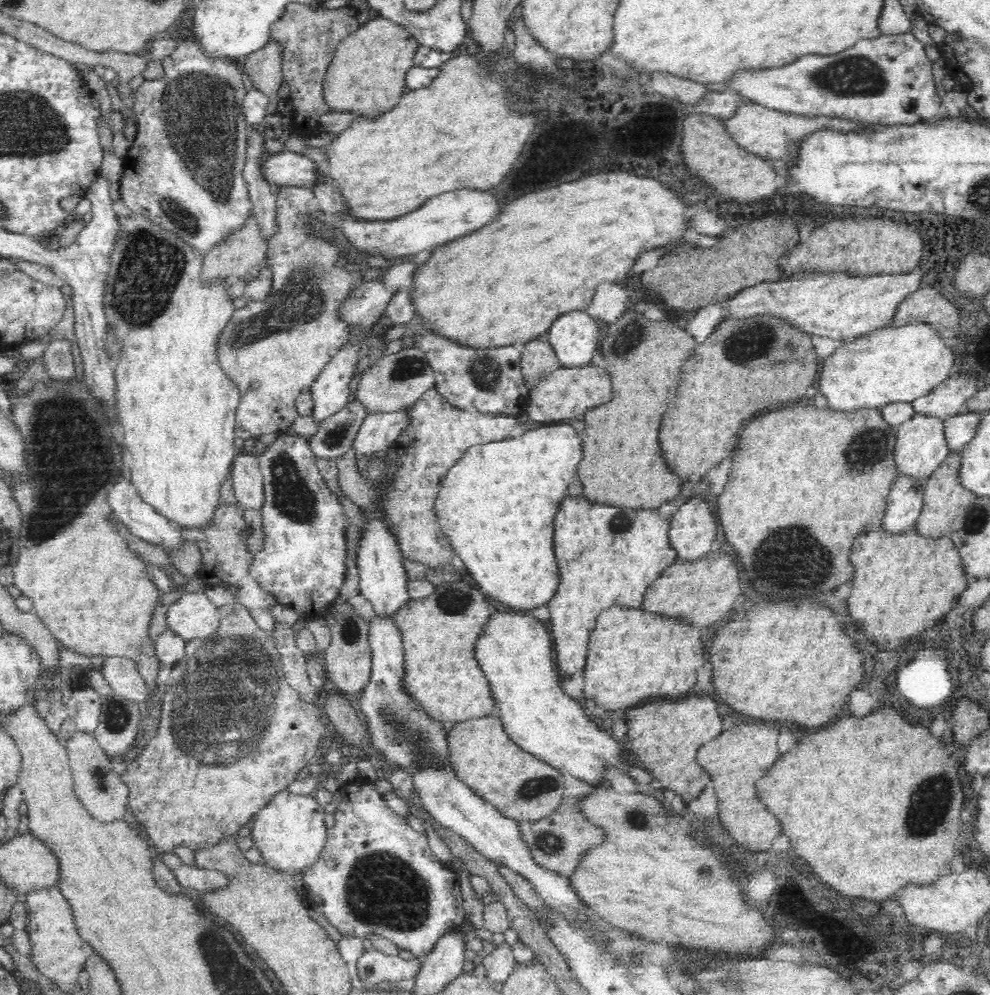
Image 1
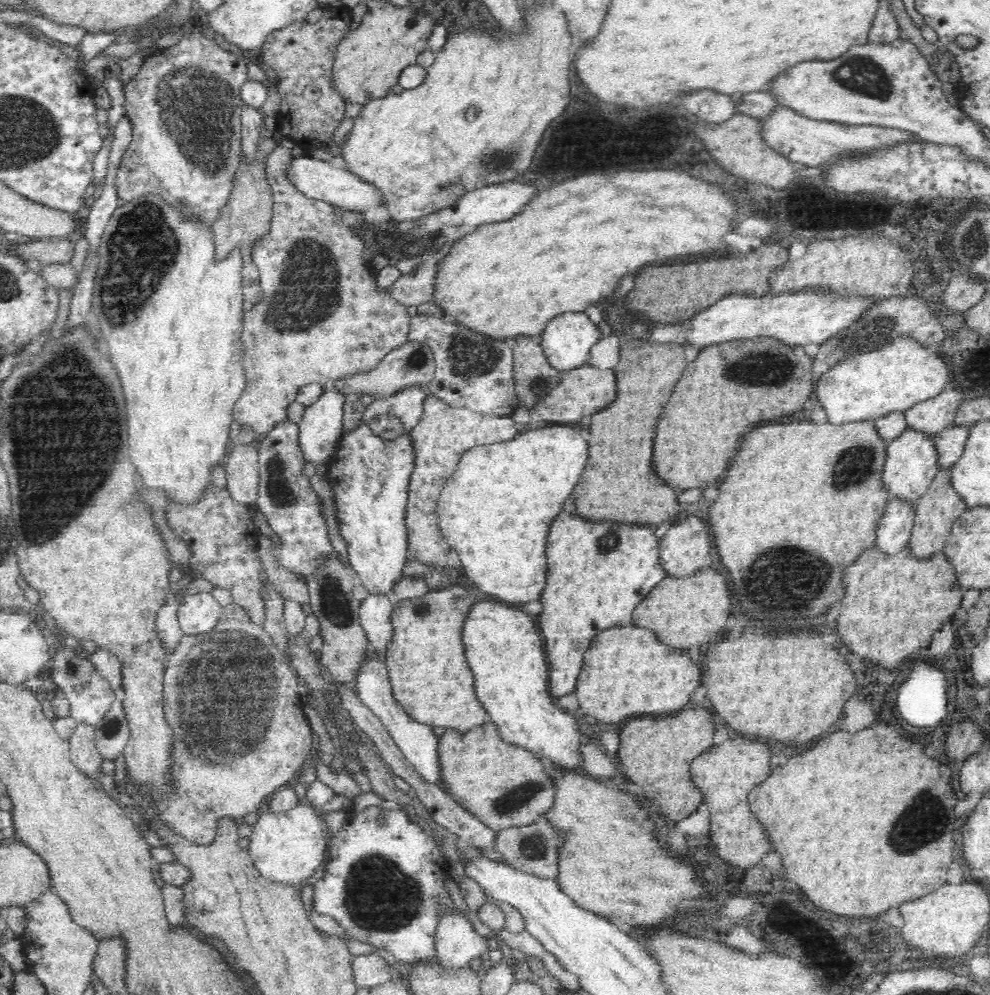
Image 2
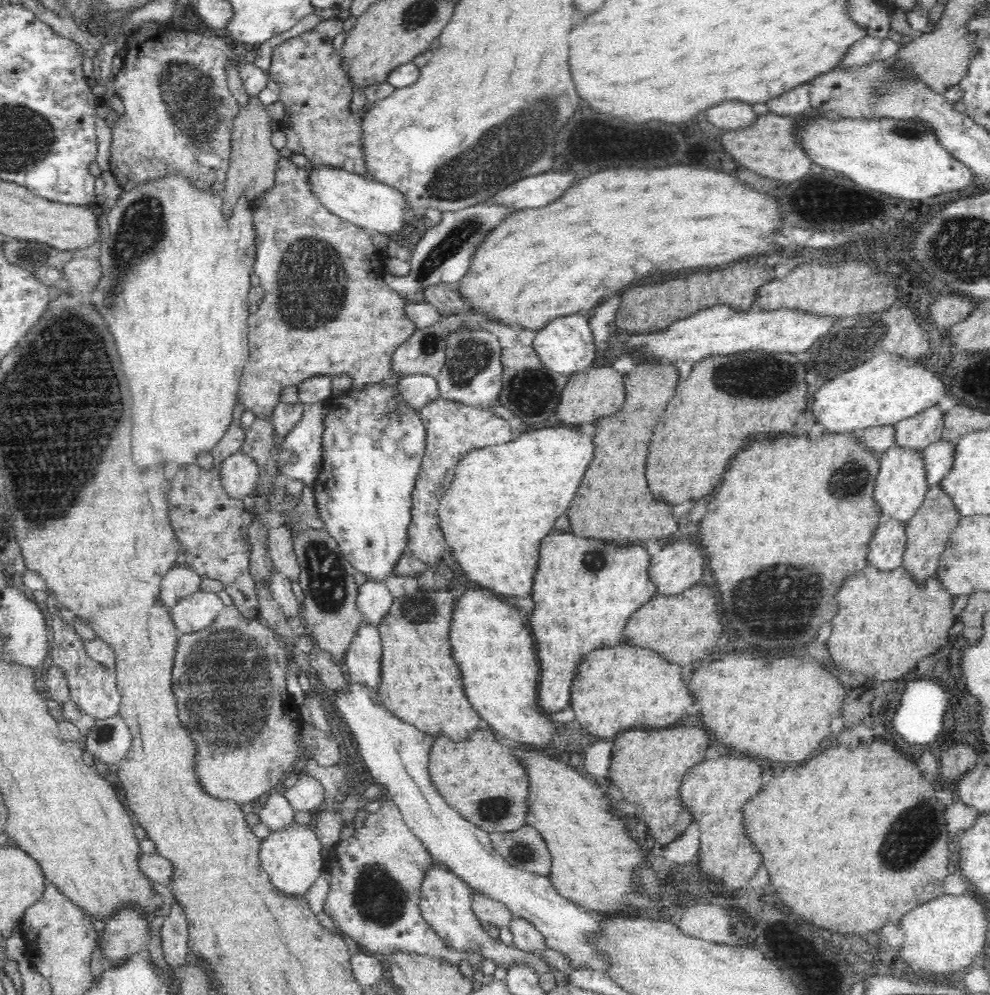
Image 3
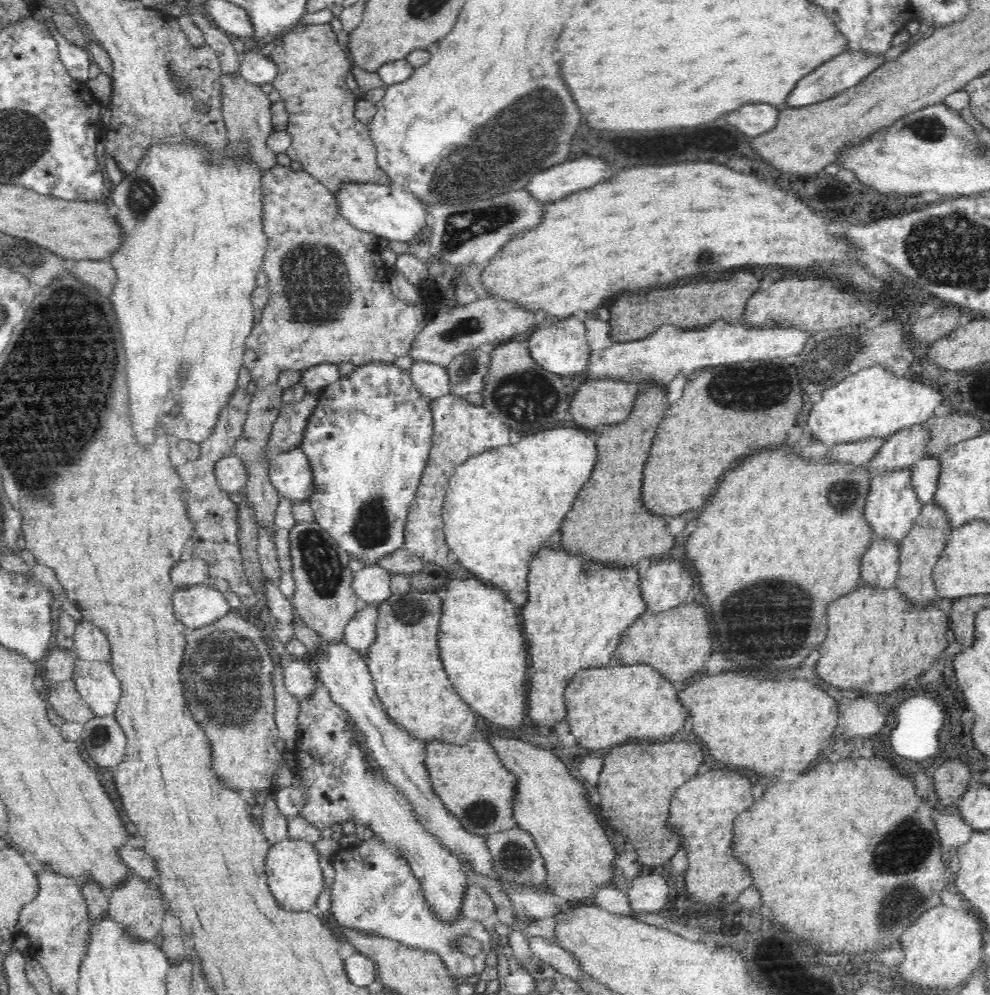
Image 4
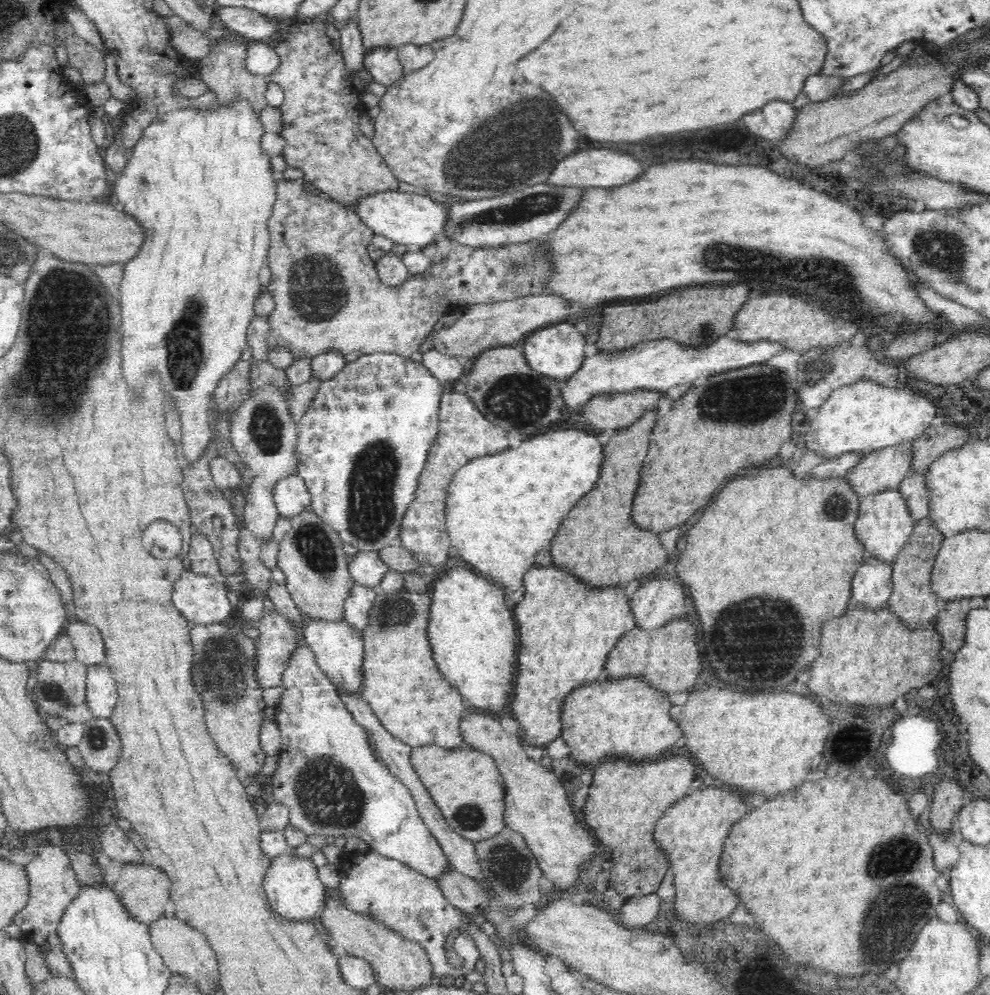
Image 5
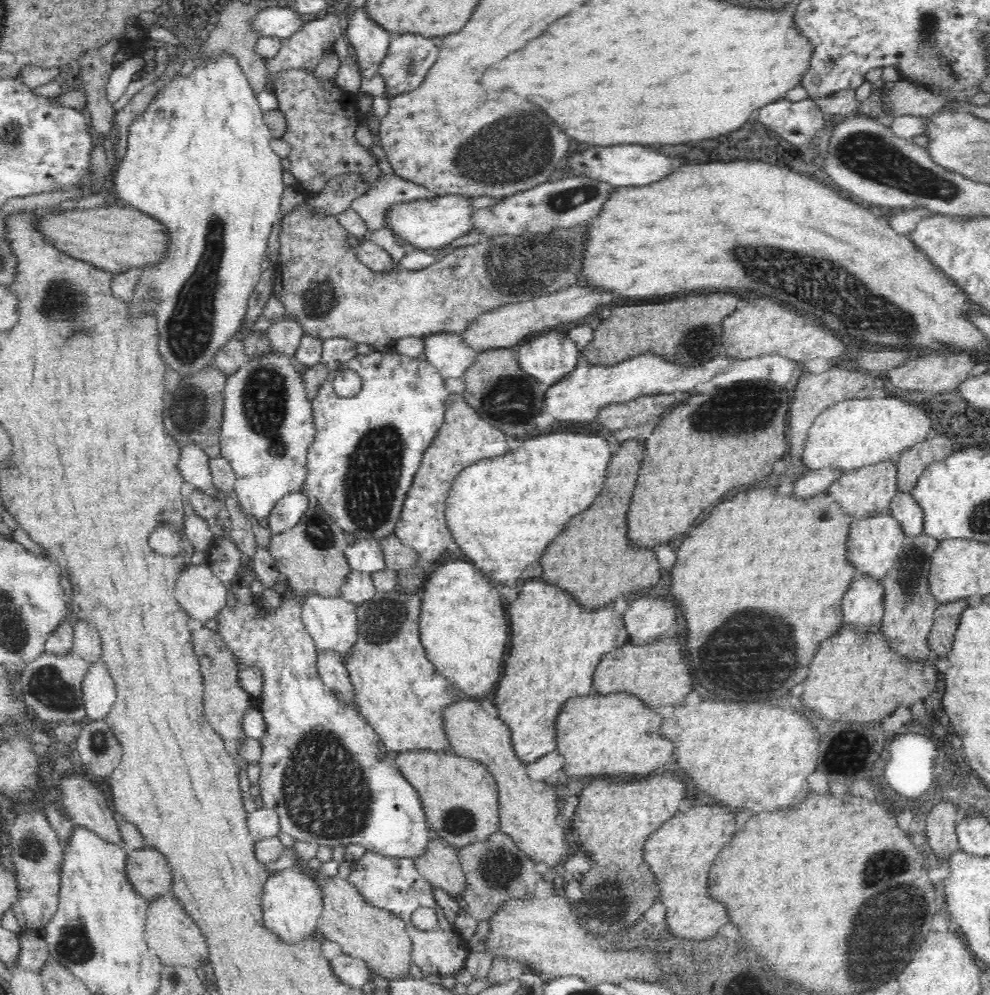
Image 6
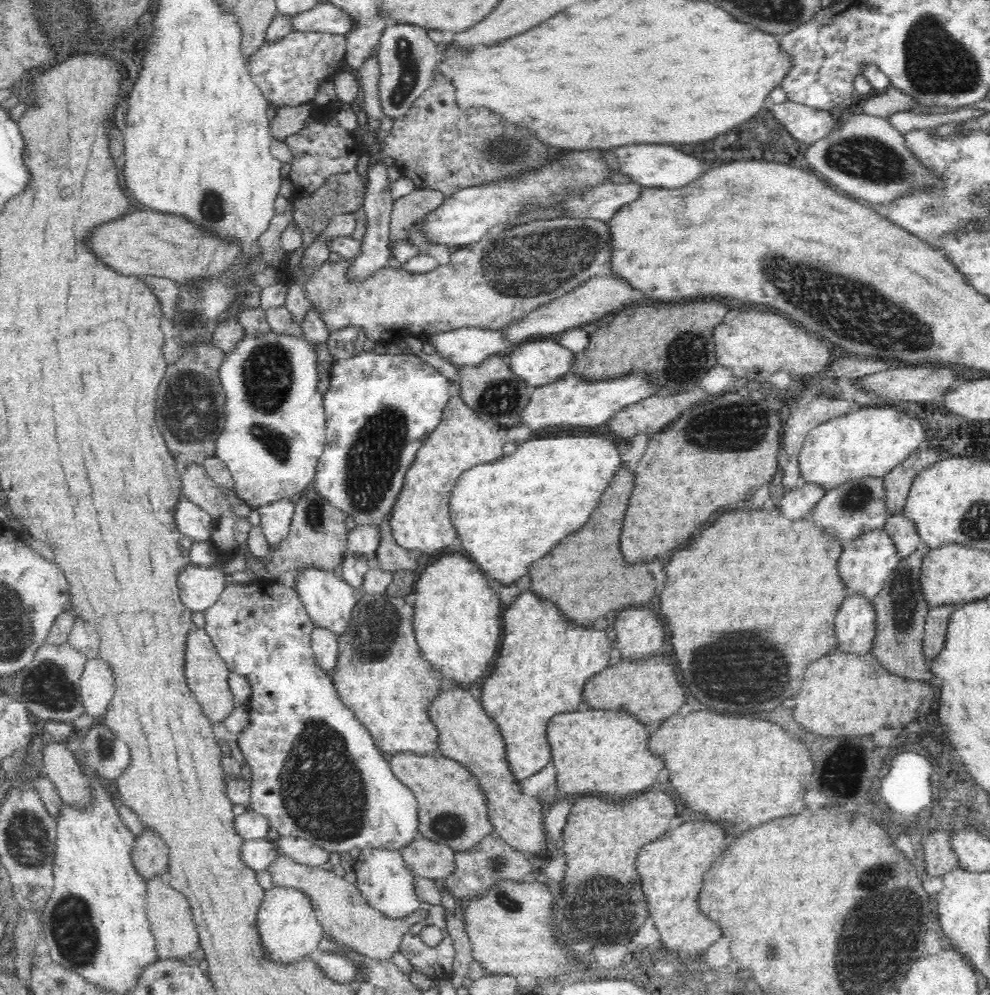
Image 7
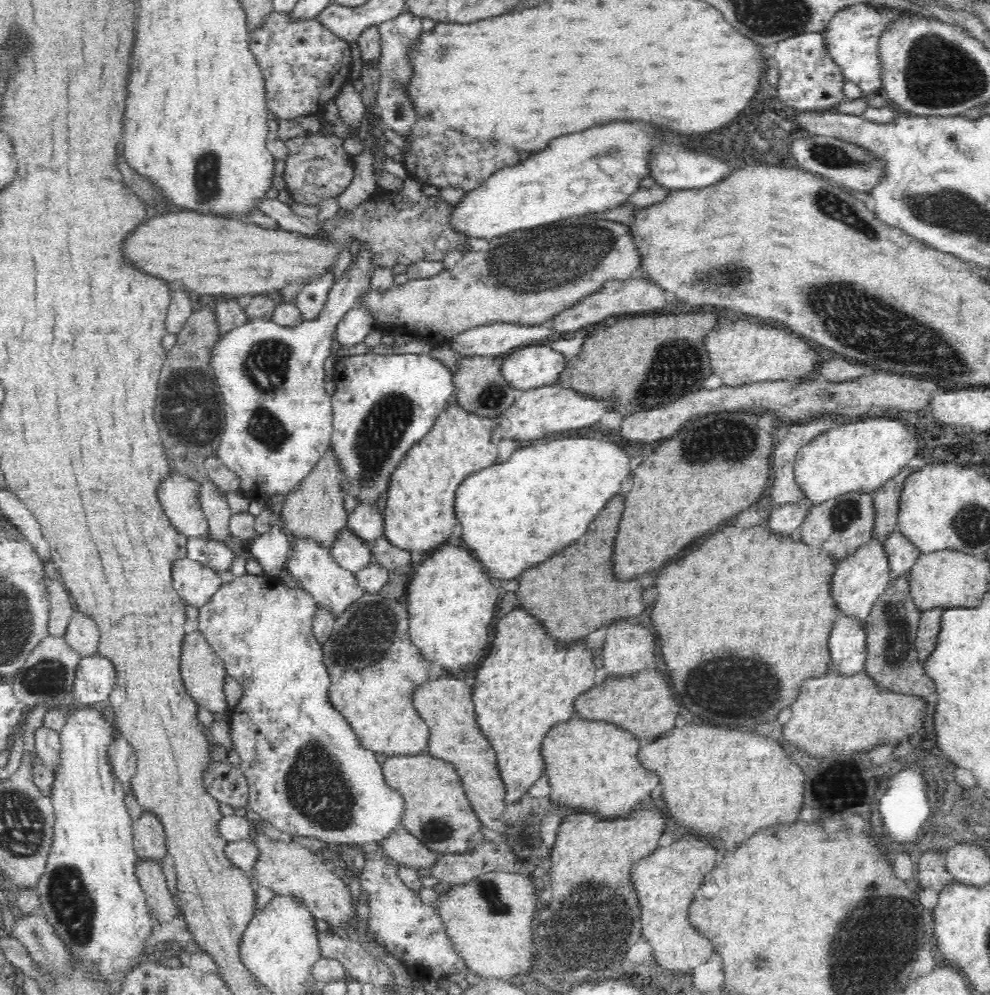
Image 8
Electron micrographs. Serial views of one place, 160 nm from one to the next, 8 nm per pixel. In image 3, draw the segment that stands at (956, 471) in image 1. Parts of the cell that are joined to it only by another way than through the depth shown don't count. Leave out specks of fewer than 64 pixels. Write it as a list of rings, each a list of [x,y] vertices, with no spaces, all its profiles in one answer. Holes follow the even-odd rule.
[[[941,483],[931,487],[924,502],[918,507],[914,516],[906,522],[907,544],[903,554],[903,565],[920,583],[936,574],[940,557],[948,544],[948,538],[961,517],[954,499],[943,490]]]

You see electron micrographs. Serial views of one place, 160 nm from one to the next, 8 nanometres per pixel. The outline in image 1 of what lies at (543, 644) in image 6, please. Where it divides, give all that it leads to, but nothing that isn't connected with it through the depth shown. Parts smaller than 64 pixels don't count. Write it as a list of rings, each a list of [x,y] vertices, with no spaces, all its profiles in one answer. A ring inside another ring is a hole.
[[[566,496],[556,516],[556,556],[560,564],[562,588],[547,604],[550,612],[551,634],[560,674],[574,674],[584,668],[590,636],[598,615],[610,605],[621,604],[638,608],[648,587],[666,567],[678,559],[670,543],[670,520],[660,514],[660,508],[618,508],[606,504],[592,504],[584,496]]]

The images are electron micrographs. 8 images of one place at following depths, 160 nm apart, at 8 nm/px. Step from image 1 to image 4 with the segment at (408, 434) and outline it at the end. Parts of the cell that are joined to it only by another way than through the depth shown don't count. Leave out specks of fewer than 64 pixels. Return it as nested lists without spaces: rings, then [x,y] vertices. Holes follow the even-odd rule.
[[[445,394],[430,403],[433,416],[433,441],[428,464],[417,486],[415,499],[410,504],[408,522],[405,528],[405,547],[425,563],[448,568],[449,546],[444,540],[441,510],[446,494],[446,486],[458,464],[464,464],[478,452],[498,448],[508,444],[511,427],[502,418],[492,414],[483,405],[475,406],[466,399],[453,394]]]

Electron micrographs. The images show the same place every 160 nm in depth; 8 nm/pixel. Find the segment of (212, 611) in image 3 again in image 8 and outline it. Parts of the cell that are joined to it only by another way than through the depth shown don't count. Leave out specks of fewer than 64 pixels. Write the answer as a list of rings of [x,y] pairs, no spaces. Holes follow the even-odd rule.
[[[188,557],[174,562],[172,576],[180,598],[194,608],[206,606],[223,585],[222,577],[215,570]]]

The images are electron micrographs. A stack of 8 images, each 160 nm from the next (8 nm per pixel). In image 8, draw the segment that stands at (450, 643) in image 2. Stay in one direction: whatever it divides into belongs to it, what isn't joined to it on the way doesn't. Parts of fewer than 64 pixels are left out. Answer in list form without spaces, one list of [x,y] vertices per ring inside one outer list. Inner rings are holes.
[[[365,592],[338,616],[334,632],[323,647],[323,661],[331,679],[329,696],[334,708],[350,722],[366,748],[386,757],[426,753],[430,743],[430,729],[418,714],[414,698],[417,689],[430,682],[431,662],[420,654],[410,638],[406,610],[397,599],[388,600],[379,594]]]

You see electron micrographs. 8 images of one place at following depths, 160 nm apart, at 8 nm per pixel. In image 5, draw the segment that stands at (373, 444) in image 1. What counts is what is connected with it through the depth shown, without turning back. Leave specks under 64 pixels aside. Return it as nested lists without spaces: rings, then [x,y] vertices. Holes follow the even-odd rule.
[[[429,350],[423,354],[421,363],[428,372],[431,372],[432,376],[436,377],[436,380],[439,380],[443,387],[463,380],[463,359],[459,360]]]

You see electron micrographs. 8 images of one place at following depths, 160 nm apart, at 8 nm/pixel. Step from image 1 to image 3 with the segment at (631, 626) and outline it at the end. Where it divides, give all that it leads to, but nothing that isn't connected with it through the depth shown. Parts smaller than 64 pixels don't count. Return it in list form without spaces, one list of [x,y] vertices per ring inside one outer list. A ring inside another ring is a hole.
[[[622,640],[615,645],[600,645],[587,652],[578,666],[574,684],[572,684],[571,707],[575,711],[575,719],[579,726],[584,726],[588,732],[596,736],[614,736],[628,728],[650,728],[674,724],[678,718],[682,718],[692,706],[694,696],[690,692],[690,684],[682,680],[681,664],[670,663],[661,653],[650,647],[638,647],[628,640]]]

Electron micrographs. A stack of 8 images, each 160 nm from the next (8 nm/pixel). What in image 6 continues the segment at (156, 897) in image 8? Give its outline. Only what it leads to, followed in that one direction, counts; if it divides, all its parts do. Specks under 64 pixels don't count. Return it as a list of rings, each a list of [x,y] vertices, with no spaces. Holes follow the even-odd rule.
[[[173,894],[164,896],[164,898],[154,900],[147,907],[147,924],[145,930],[145,939],[154,956],[158,957],[165,967],[182,967],[188,969],[204,968],[206,962],[210,962],[209,950],[206,937],[200,932],[200,927],[192,920],[186,912],[183,911],[181,904]]]

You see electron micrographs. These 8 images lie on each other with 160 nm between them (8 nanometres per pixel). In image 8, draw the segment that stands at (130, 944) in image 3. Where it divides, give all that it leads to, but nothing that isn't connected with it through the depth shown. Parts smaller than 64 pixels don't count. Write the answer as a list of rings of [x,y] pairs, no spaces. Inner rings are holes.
[[[143,812],[139,820],[133,822],[133,849],[139,860],[161,863],[167,853],[165,831],[162,823],[154,815]]]

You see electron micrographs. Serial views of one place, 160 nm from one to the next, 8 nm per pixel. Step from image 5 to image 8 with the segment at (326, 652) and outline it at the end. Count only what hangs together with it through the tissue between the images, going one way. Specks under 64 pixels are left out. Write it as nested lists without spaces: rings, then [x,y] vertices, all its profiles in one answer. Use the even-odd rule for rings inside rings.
[[[291,540],[290,553],[286,562],[290,574],[294,576],[297,586],[312,596],[317,608],[329,612],[334,618],[338,618],[352,604],[365,593],[358,586],[357,578],[351,572],[340,568],[330,552],[326,552],[316,543],[309,540]]]

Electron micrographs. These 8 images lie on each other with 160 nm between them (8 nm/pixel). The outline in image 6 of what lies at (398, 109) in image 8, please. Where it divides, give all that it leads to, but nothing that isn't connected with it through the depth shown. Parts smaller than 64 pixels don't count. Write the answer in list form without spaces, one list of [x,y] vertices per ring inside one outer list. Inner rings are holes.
[[[407,32],[404,36],[393,36],[386,58],[380,64],[380,72],[386,79],[385,96],[393,97],[401,92],[418,88],[424,80],[426,73],[434,66],[439,55],[439,47],[431,38],[422,35],[411,35]]]

